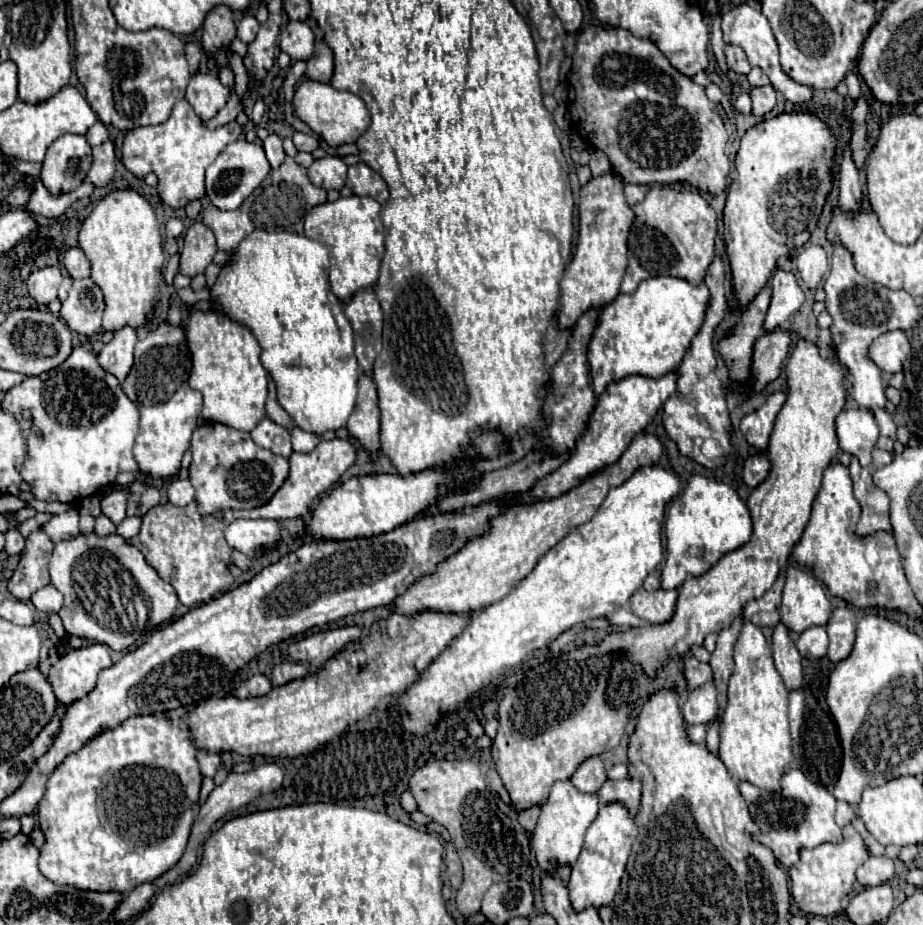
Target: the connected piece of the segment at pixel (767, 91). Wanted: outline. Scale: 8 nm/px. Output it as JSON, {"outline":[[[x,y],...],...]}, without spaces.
{"outline":[[[773,85],[753,87],[749,95],[751,95],[751,101],[753,101],[753,115],[755,117],[763,117],[775,107],[775,89],[773,89]]]}

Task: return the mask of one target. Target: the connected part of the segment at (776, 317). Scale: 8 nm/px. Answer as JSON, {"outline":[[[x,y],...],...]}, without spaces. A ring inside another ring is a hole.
{"outline":[[[777,269],[771,279],[771,289],[773,289],[773,297],[765,317],[765,329],[783,327],[785,321],[793,313],[797,313],[801,303],[805,301],[805,293],[791,271]]]}

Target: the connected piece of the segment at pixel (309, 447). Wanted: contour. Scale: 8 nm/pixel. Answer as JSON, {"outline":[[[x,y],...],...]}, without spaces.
{"outline":[[[293,427],[291,429],[291,441],[293,441],[293,451],[299,451],[299,453],[309,453],[317,447],[317,443],[321,441],[319,435],[315,433],[307,433],[299,427]]]}

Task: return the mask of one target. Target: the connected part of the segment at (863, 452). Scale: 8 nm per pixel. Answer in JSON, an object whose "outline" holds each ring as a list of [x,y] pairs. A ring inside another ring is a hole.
{"outline":[[[845,409],[835,419],[839,449],[855,455],[861,467],[871,465],[871,451],[879,437],[879,427],[873,415],[865,409]]]}

